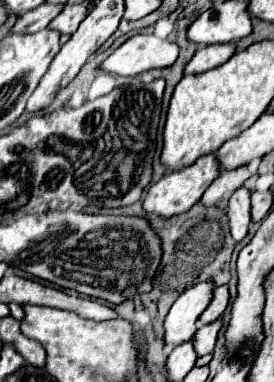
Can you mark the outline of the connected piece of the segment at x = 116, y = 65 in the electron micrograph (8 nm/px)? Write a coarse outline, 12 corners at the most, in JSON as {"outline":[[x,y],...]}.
{"outline":[[155,35],[119,45],[101,69],[139,75],[175,63],[179,47]]}

